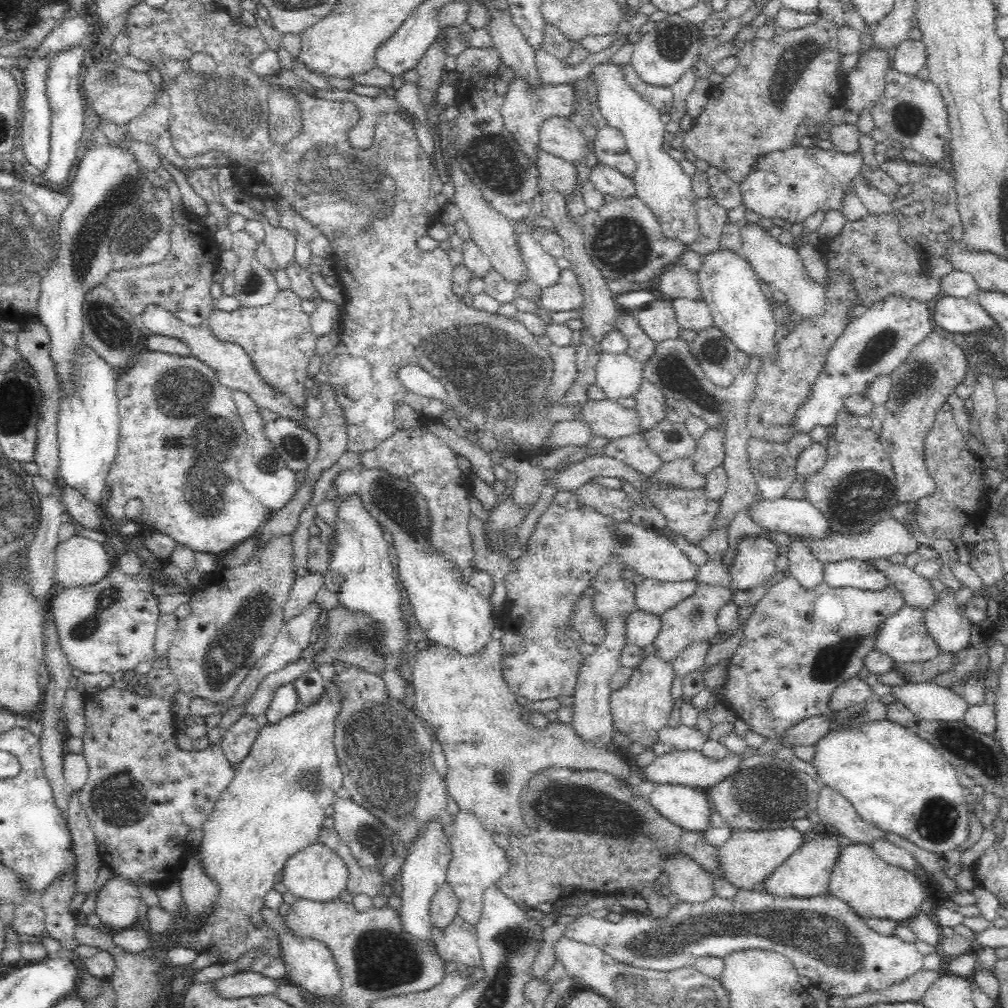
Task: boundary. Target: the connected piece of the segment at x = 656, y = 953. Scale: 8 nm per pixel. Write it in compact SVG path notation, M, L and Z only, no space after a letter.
M762 885L738 890L736 895L729 899L715 894L702 902L679 900L675 905L671 905L671 909L662 918L645 912L625 911L622 918L614 923L584 912L566 926L564 935L578 942L593 944L622 964L644 970L668 972L677 968L692 967L700 956L723 958L730 952L748 949L774 951L788 957L797 968L799 976L808 976L814 987L822 989L830 996L844 998L902 982L905 978L924 970L925 958L914 943L908 943L895 935L876 933L850 904L832 894L809 897L782 896L768 891Z

